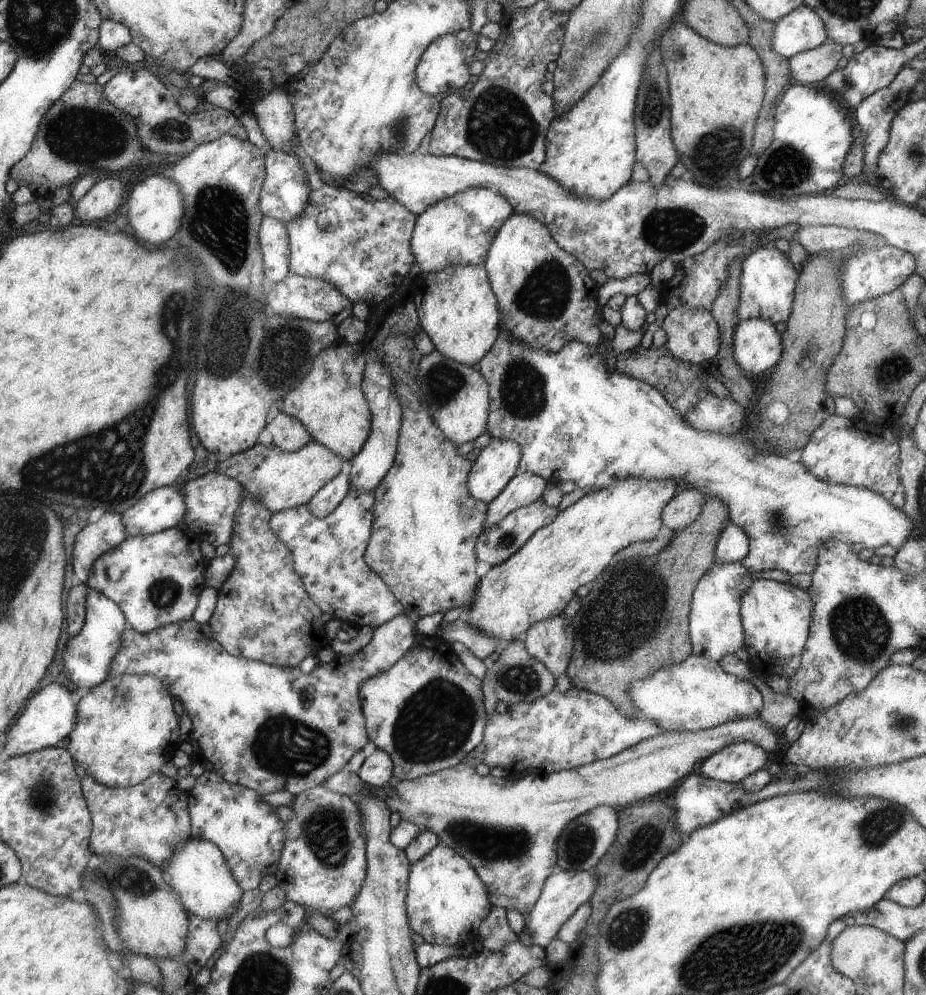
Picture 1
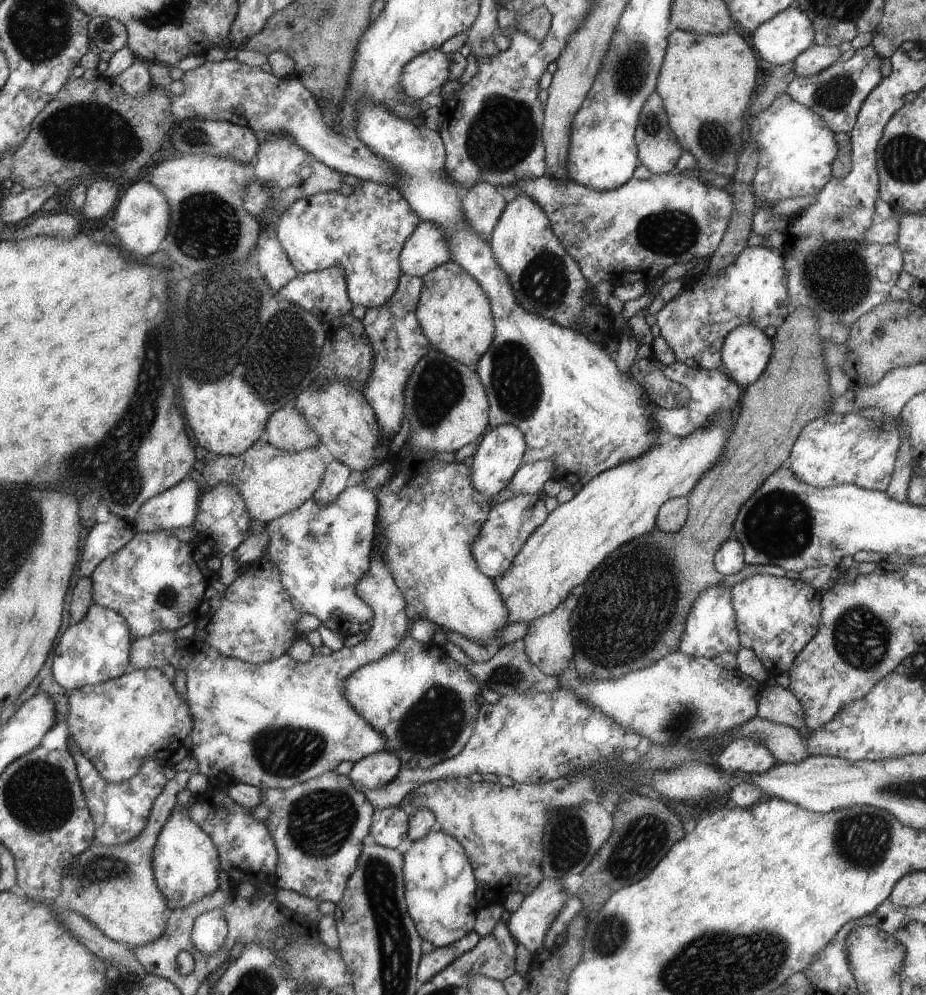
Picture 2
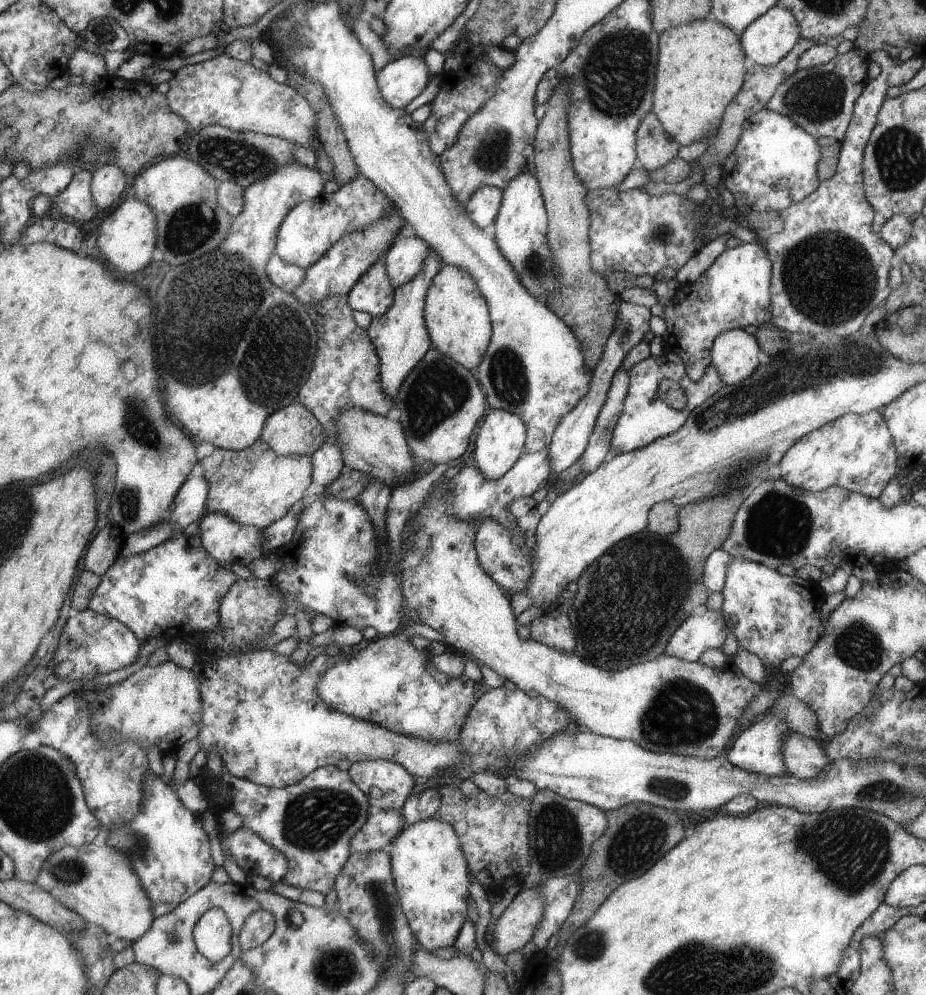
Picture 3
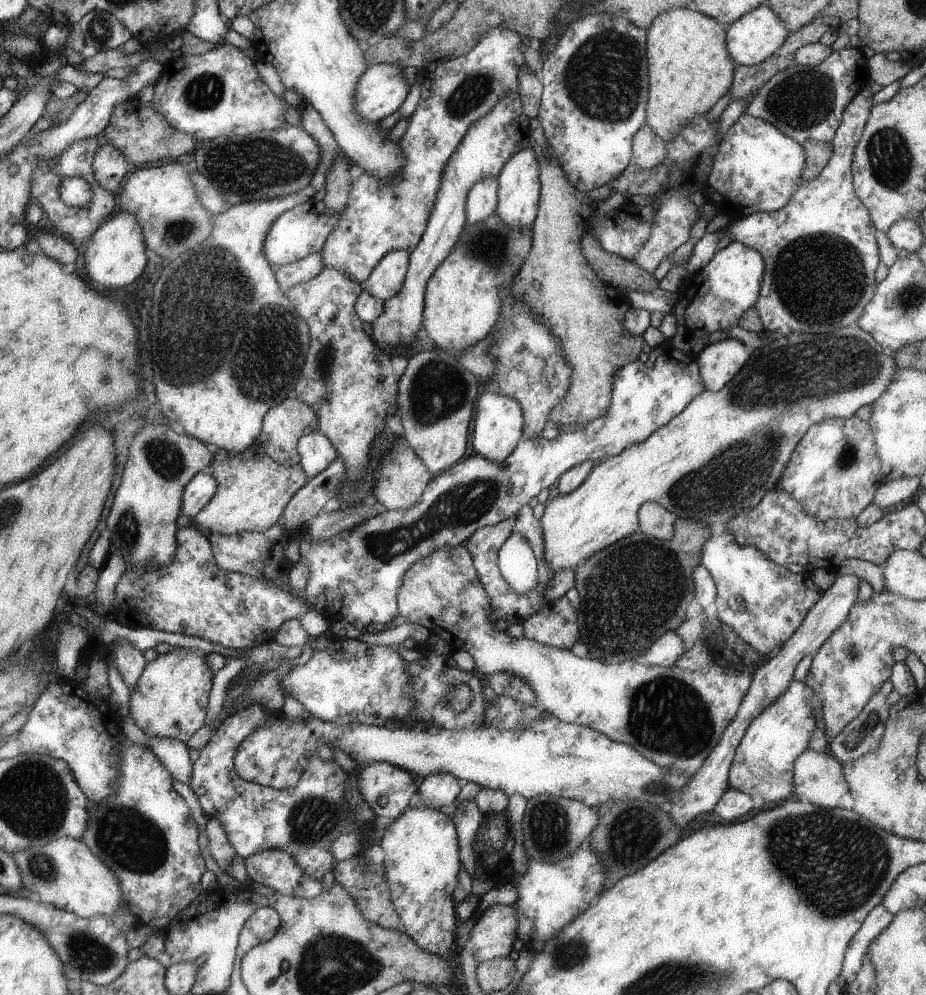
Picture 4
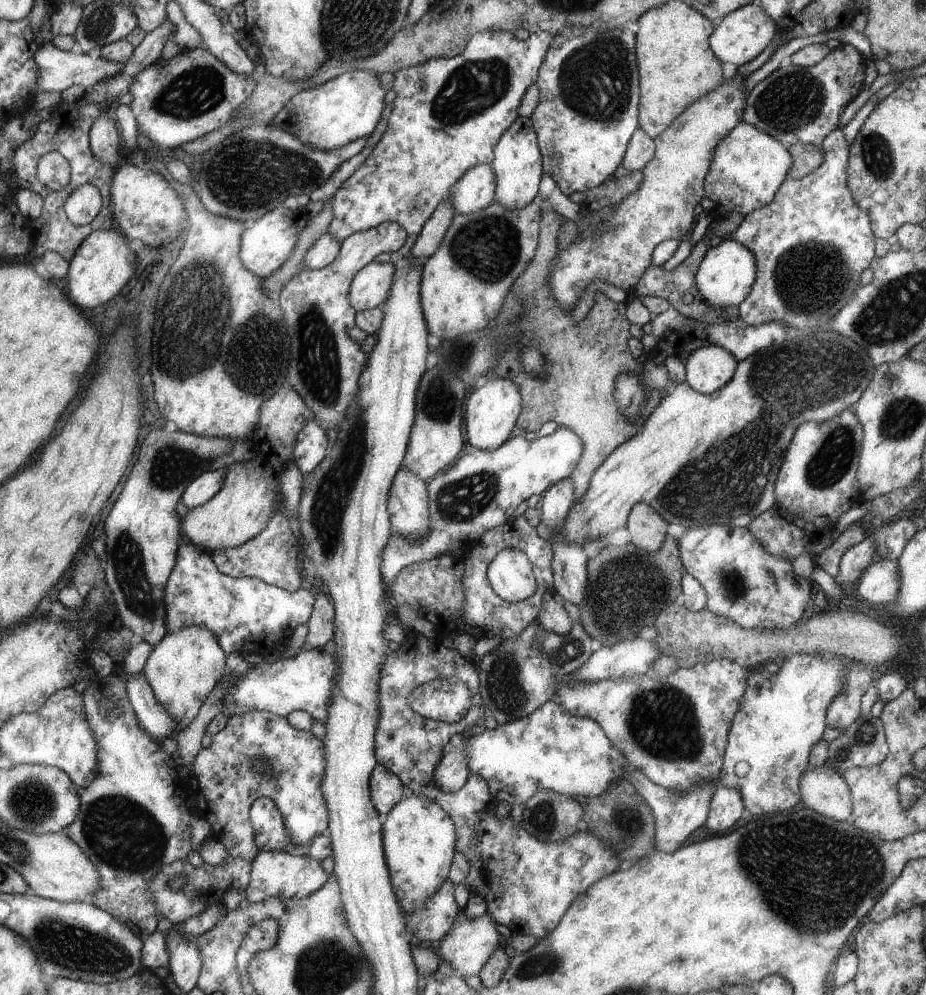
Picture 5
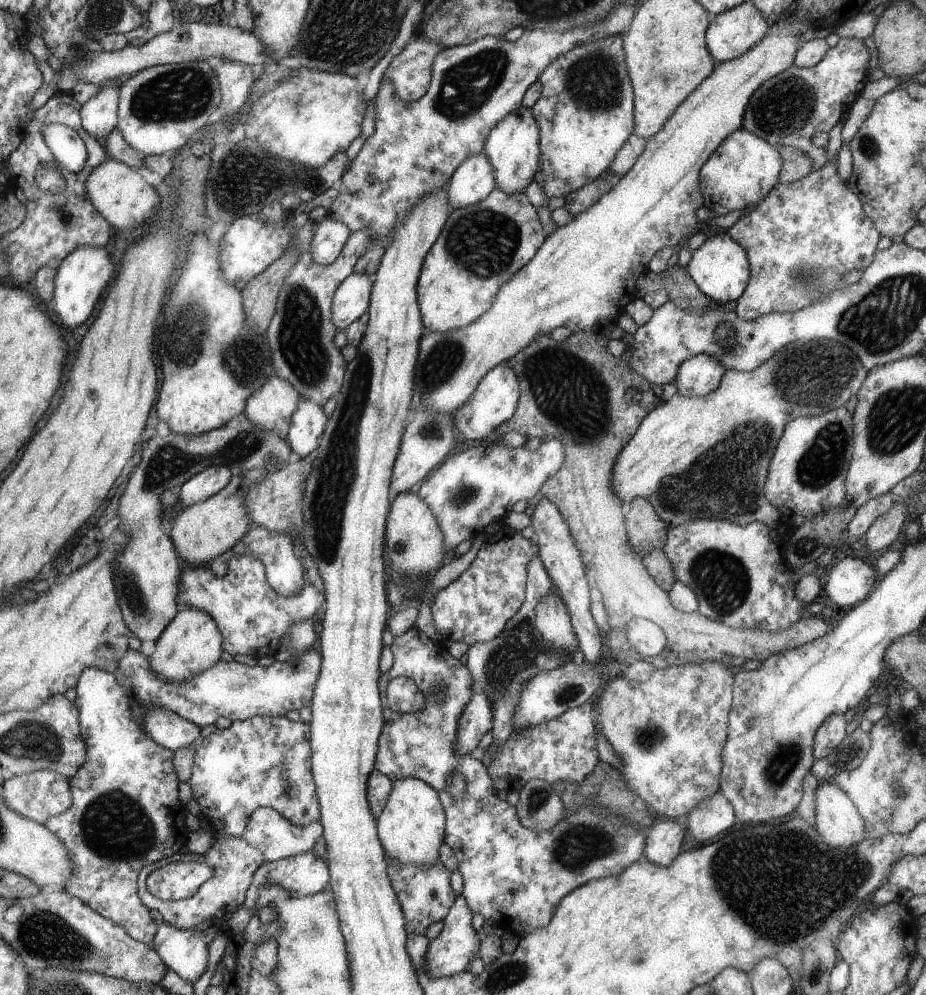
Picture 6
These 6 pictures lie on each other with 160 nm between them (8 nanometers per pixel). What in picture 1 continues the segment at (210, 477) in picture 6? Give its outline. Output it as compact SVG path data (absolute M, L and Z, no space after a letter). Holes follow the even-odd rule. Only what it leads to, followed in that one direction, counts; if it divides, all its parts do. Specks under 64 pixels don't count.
M170 485L147 492L134 507L121 514L121 519L128 537L146 536L178 526L186 512L179 486Z

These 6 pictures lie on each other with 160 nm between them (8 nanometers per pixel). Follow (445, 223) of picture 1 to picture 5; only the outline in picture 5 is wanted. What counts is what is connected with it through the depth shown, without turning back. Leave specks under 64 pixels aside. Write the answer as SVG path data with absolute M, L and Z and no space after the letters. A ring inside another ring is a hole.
M476 165L464 172L454 185L451 202L458 214L478 213L491 206L497 186L492 165ZM374 260L358 272L349 291L355 312L382 307L387 302L397 272L395 266L395 263Z

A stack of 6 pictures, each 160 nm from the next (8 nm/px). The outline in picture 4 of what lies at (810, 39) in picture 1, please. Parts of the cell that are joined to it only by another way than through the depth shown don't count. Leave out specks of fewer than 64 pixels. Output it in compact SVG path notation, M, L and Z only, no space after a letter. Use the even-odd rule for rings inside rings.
M762 4L730 25L726 32L726 48L737 65L756 66L774 55L790 33L778 14L767 4Z

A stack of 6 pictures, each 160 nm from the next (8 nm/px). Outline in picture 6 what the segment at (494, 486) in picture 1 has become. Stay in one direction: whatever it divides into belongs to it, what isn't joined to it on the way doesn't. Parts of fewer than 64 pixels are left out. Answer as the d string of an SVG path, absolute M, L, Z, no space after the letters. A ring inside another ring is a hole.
M506 364L494 367L475 388L474 394L452 415L456 419L456 428L470 442L488 441L496 438L497 429L511 419L517 411L521 388L516 374Z

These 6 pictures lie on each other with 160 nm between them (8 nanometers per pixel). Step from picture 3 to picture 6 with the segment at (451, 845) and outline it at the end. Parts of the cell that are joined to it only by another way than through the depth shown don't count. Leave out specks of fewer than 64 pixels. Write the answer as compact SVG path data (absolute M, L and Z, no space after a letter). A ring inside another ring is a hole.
M404 777L393 782L391 796L383 808L383 814L377 820L378 835L382 840L388 863L420 865L424 868L438 863L446 826L442 805L439 793L424 781Z

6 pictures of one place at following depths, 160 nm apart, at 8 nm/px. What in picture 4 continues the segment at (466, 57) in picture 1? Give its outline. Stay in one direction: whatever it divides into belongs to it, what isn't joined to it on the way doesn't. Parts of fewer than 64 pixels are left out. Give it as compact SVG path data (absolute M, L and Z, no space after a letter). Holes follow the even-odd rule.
M380 63L367 68L357 85L357 111L367 121L384 120L408 96L410 85L400 65Z

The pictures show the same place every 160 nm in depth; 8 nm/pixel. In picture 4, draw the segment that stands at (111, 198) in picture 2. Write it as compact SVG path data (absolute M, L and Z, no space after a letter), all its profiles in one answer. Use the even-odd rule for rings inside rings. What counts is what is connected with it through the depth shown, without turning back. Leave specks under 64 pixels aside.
M100 140L95 152L94 173L95 179L104 190L117 195L131 169L132 166L128 164L121 150L112 143Z

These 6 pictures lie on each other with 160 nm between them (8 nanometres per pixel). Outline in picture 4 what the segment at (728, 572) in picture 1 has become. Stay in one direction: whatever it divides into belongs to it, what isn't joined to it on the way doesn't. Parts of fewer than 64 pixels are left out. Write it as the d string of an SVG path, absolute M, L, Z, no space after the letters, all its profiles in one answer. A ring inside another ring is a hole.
M666 632L646 654L638 654L638 658L633 659L639 659L641 663L672 667L686 651L682 638L676 632Z

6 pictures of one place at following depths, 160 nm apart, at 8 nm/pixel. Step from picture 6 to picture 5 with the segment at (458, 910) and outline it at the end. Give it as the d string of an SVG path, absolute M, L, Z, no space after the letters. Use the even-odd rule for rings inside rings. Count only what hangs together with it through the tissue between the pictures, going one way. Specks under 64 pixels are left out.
M460 911L451 926L451 930L441 939L440 960L444 963L450 962L454 973L458 973L462 977L478 975L491 960L491 956L495 954L500 942L502 942L502 936L500 936L496 926L498 926L498 923L491 913L487 912L470 920L470 918L466 918L464 911Z

